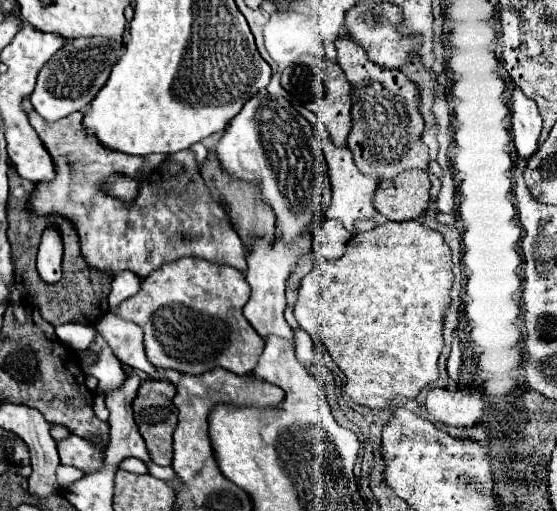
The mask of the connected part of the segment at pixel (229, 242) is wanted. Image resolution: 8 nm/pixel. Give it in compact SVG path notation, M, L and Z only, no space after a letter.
M34 110L26 114L56 170L52 182L36 184L28 198L28 212L34 216L56 214L70 220L80 236L80 252L90 268L112 278L124 270L130 270L136 276L148 276L168 260L198 256L246 272L246 248L238 232L228 224L224 208L210 196L204 178L196 168L192 150L176 152L166 158L166 162L180 162L184 166L180 174L172 174L162 166L144 174L136 200L126 204L104 192L104 178L112 174L138 176L144 164L142 156L116 156L116 152L104 152L96 140L88 140L84 130L80 130L82 112L72 112L56 122L44 120Z

